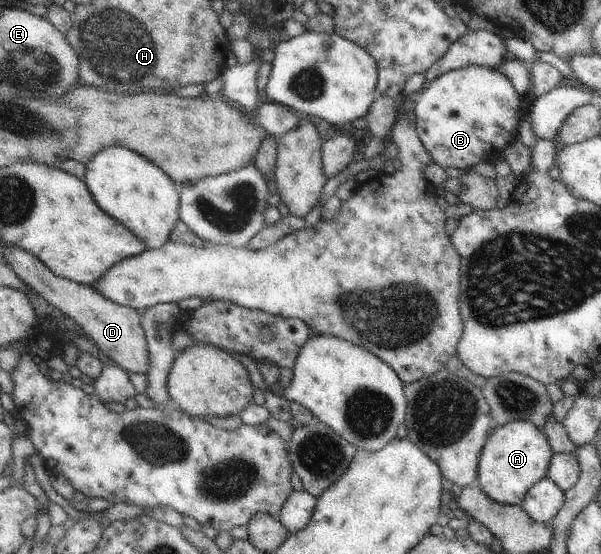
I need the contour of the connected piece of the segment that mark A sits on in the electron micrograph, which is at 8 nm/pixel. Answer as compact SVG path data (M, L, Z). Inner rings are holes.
M519 420L500 425L484 445L478 463L476 485L492 500L505 505L520 505L536 482L547 476L553 450L542 429L530 421Z

